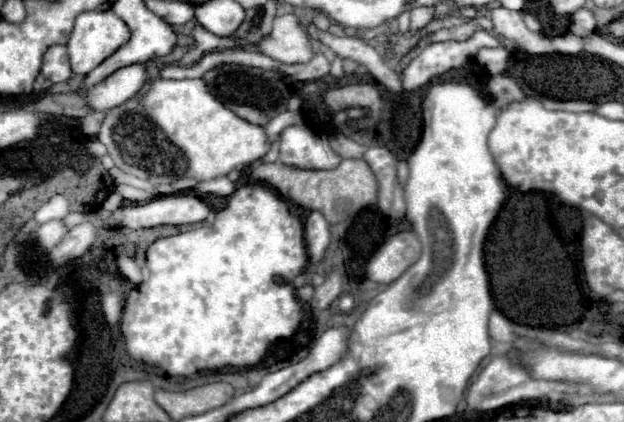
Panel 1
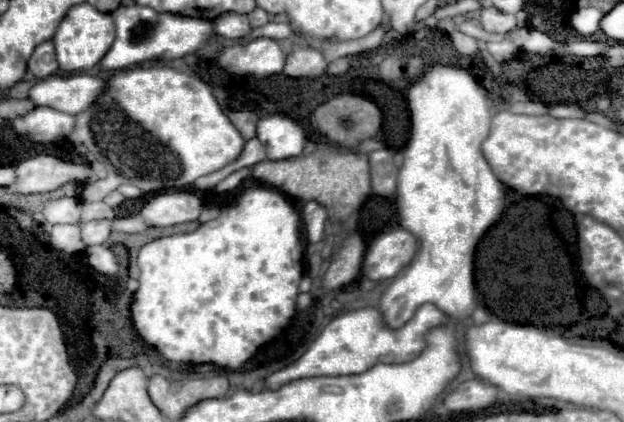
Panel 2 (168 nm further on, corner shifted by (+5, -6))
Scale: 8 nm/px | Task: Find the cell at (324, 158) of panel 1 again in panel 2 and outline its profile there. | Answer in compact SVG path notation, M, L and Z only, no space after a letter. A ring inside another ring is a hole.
M267 116L257 124L257 138L267 148L269 160L287 160L303 154L305 130L287 116Z

